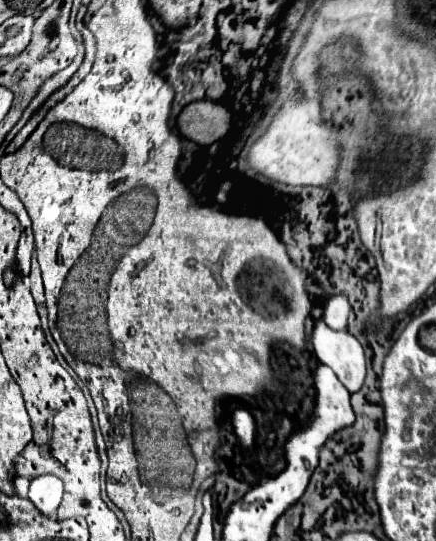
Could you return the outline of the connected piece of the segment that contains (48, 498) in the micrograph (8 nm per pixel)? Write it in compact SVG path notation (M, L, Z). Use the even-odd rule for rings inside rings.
M39 475L31 481L29 501L37 507L39 513L53 517L59 509L63 497L63 483L55 475Z

